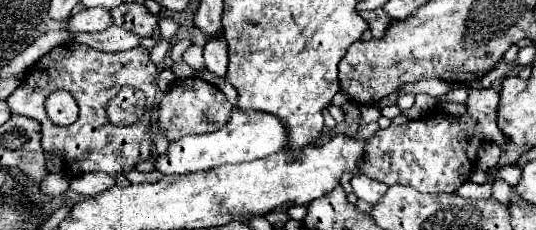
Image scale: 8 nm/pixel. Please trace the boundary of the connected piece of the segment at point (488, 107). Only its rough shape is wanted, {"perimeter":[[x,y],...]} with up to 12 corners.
{"perimeter":[[499,93],[443,111],[367,139],[361,173],[453,193],[485,141],[503,147]]}

